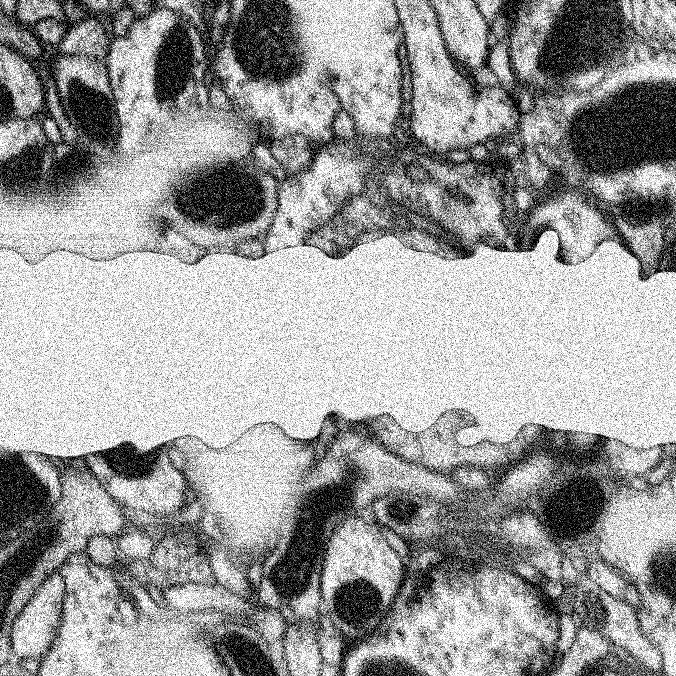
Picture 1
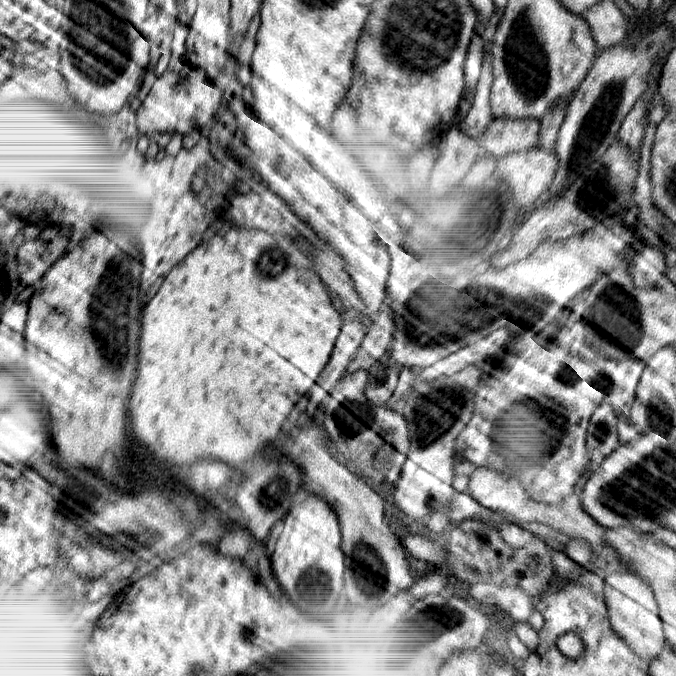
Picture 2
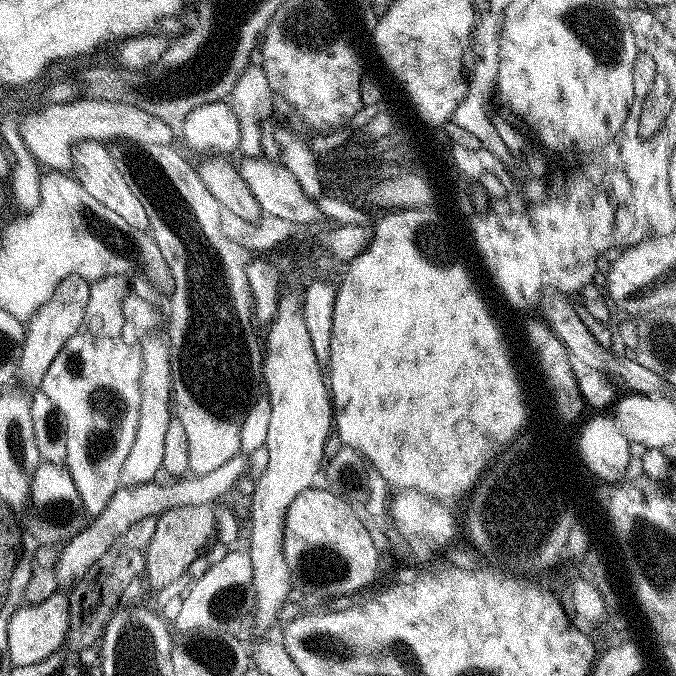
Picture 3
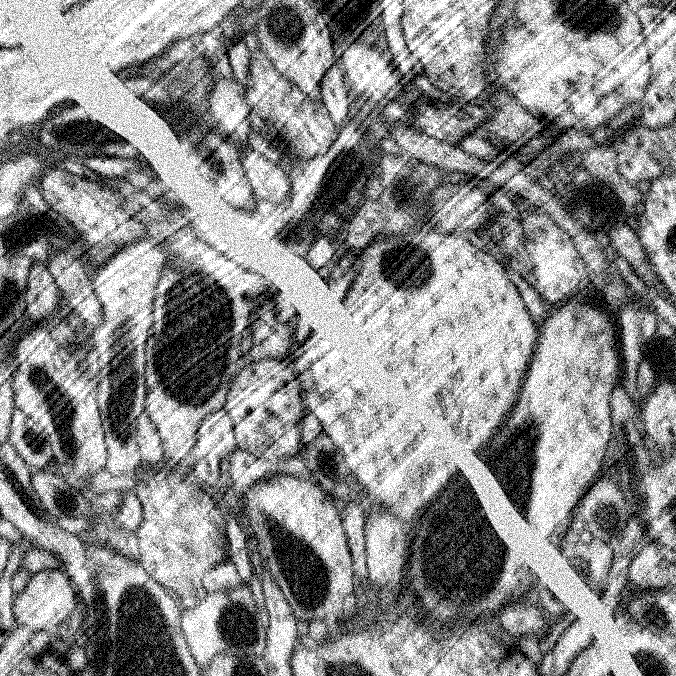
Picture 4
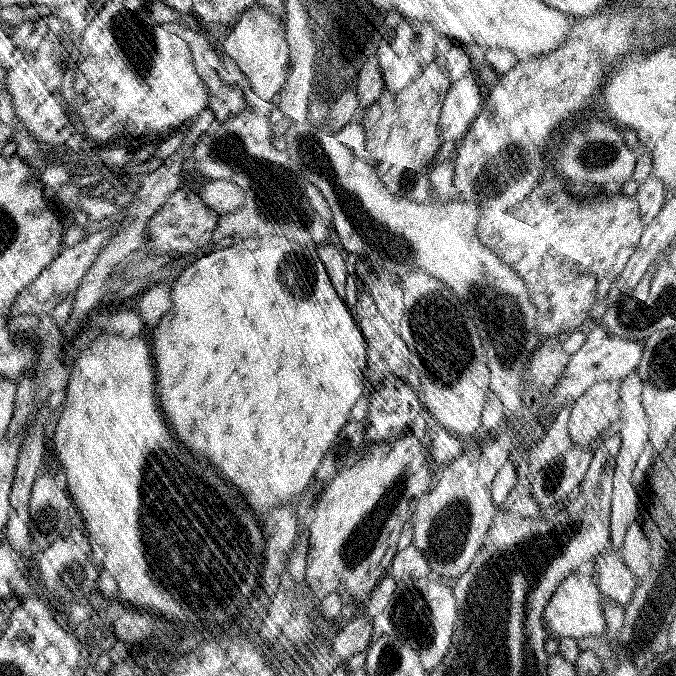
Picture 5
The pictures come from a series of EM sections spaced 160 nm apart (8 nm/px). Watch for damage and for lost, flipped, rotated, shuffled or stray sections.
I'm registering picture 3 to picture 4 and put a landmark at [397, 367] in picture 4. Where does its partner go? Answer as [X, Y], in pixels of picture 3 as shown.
[399, 365]

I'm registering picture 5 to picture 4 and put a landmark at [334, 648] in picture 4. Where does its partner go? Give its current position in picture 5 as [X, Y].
[313, 624]

